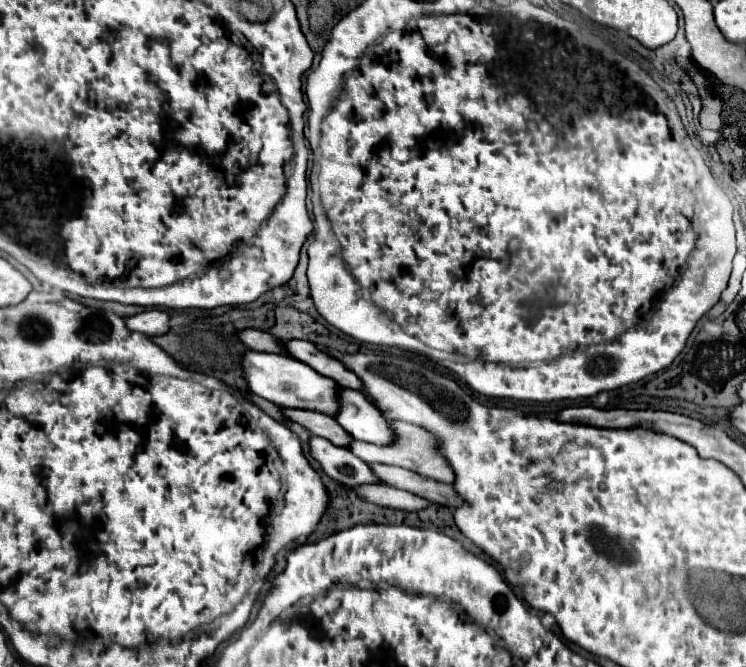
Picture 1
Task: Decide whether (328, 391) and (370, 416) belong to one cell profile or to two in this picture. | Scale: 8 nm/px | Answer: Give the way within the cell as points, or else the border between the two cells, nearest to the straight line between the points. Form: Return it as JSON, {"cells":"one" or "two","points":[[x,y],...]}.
{"cells":"two","points":[[335,417],[339,413],[340,408],[340,388]]}

